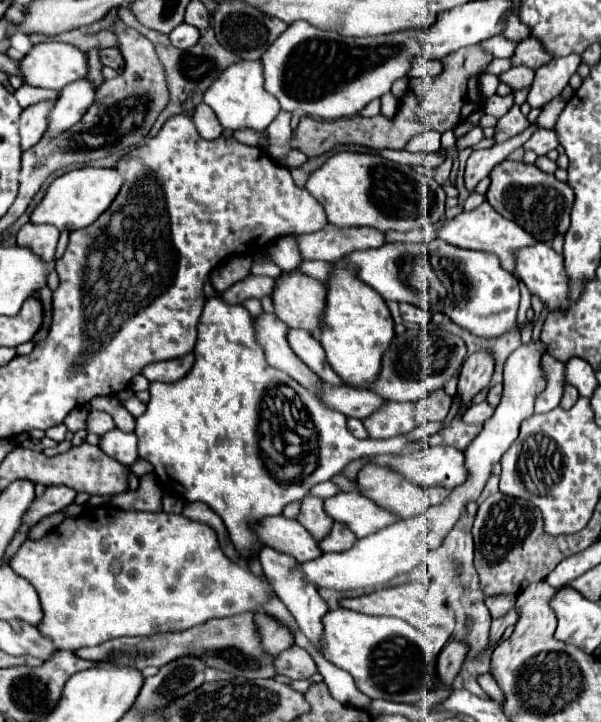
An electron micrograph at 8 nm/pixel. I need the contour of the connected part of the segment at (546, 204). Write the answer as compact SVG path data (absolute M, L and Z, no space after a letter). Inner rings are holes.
M502 161L490 171L490 187L486 201L506 219L512 219L520 227L526 227L532 235L544 243L552 243L552 237L564 233L570 227L570 211L574 205L574 191L568 183L558 181L554 175L540 171L536 165L522 161Z

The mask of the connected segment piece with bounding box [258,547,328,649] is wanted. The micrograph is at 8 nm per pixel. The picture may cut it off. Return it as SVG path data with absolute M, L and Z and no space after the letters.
M264 547L258 555L264 575L270 579L276 597L288 607L288 611L292 613L292 617L296 619L300 631L314 643L316 649L320 649L320 637L322 637L322 617L328 613L328 605L326 601L318 595L318 589L312 587L312 583L306 583L306 575L302 575L302 571L298 571L300 563L296 559L292 559L292 555L280 553L272 547Z

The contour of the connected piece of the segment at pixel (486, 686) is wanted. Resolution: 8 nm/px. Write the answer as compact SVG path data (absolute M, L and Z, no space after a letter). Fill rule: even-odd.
M482 674L477 677L481 688L496 702L501 703L504 699L503 692L490 674Z

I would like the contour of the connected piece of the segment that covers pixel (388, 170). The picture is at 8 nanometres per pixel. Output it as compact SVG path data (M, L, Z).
M338 153L330 157L320 169L316 169L306 189L316 197L316 201L324 207L328 223L344 229L344 227L374 227L378 231L412 231L422 229L424 225L434 225L440 221L446 209L446 193L444 193L444 207L442 199L436 203L436 181L430 177L424 177L416 173L408 165L400 165L394 161L388 161L380 155L364 155L364 153Z

